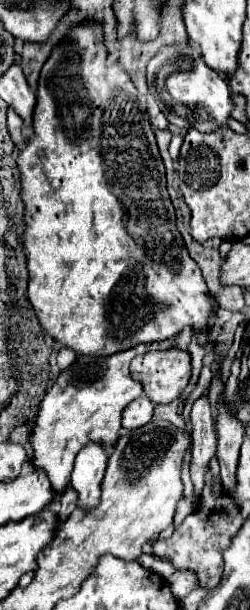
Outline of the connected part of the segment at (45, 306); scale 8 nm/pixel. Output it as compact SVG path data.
M96 23L78 25L70 31L66 39L52 51L40 73L38 83L38 103L34 111L34 135L28 139L26 149L18 157L20 179L22 179L22 199L26 203L24 221L24 247L28 257L28 301L42 325L42 329L64 347L72 349L76 355L114 355L132 349L140 343L164 341L182 331L184 325L204 331L212 321L212 295L202 279L198 265L186 251L180 231L176 229L176 211L166 191L164 163L156 147L156 139L150 127L150 117L146 111L146 99L138 93L130 77L118 65L106 65L106 47L102 37L102 27Z

